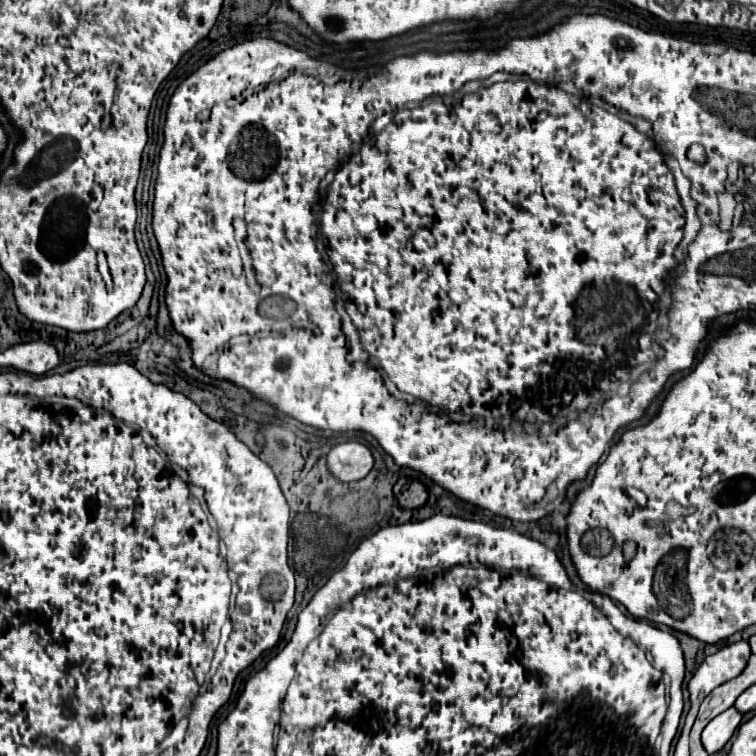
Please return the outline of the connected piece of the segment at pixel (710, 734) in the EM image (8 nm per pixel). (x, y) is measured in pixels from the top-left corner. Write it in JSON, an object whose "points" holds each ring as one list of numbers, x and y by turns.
{"points":[[728,708,726,712,710,720,710,724,702,732,702,744,706,752,714,754,722,750,724,744,734,736,736,728,740,726,740,720,742,720,742,714,736,708]]}

